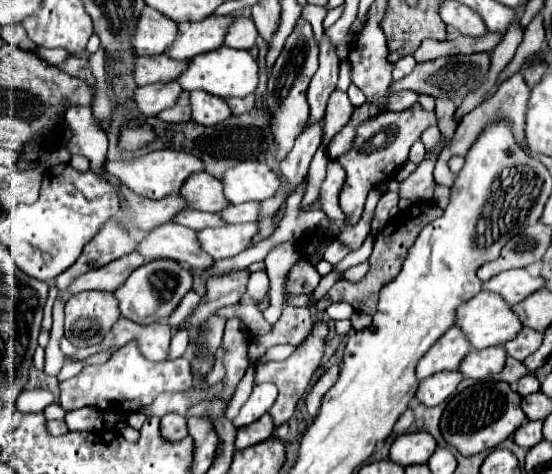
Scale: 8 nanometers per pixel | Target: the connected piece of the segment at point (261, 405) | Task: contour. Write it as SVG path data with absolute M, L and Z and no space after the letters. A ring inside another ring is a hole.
M260 383L260 385L254 385L254 391L252 395L248 397L248 401L242 405L240 413L232 419L232 423L236 427L244 427L244 425L250 425L254 423L256 419L260 419L276 401L276 387L272 383Z

